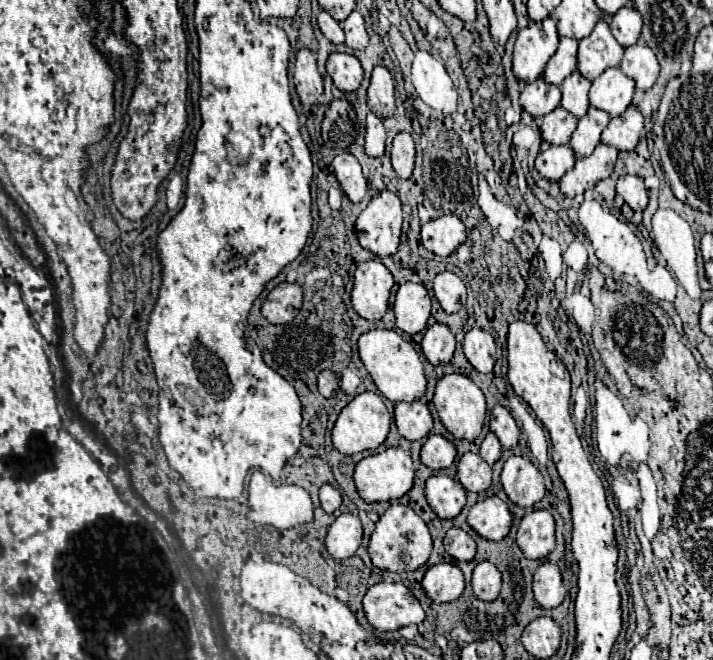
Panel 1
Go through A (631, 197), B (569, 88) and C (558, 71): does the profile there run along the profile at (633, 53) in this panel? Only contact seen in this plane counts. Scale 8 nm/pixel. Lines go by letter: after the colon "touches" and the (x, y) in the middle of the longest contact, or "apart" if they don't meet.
A: apart
B: apart
C: apart

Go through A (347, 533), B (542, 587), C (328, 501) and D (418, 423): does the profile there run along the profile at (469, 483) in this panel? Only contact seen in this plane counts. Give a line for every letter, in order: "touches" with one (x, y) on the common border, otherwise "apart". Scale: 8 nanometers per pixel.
A: apart
B: apart
C: apart
D: apart

